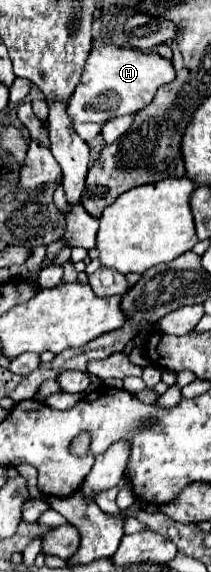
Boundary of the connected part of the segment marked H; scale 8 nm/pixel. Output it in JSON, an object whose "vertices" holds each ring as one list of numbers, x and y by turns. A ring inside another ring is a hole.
{"vertices":[[112,44,92,48,80,84,76,86,72,98,68,100,68,114,74,122,78,136,88,142,100,134,102,124,112,118,136,114,140,108,146,108,156,90,174,80,172,60,166,60,152,52,124,50]]}

